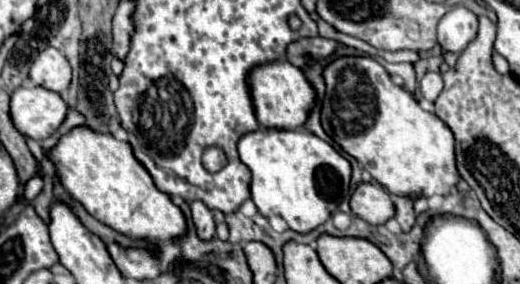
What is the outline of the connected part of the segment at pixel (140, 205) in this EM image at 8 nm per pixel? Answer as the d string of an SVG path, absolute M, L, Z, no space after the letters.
M75 127L59 139L49 151L49 157L57 167L65 191L107 227L127 237L155 243L185 237L187 221L183 211L167 193L155 187L147 169L135 159L129 143L115 139L111 133L95 133L87 127Z

